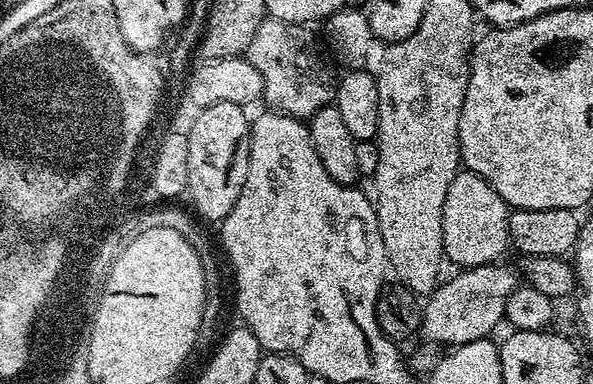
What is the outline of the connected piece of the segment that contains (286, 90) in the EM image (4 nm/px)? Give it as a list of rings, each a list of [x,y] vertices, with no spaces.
[[[265,17],[262,25],[258,27],[258,33],[254,35],[254,41],[249,45],[246,52],[247,58],[252,60],[254,69],[258,69],[258,73],[262,73],[262,85],[264,86],[264,94],[262,96],[263,102],[268,102],[267,106],[273,111],[279,111],[281,115],[292,115],[295,119],[307,121],[312,118],[318,109],[329,106],[336,98],[336,84],[338,82],[337,76],[332,76],[332,71],[328,68],[328,63],[324,60],[324,55],[320,52],[320,47],[316,44],[316,39],[312,36],[313,28],[303,23],[287,23],[286,21],[278,21],[271,17]]]

